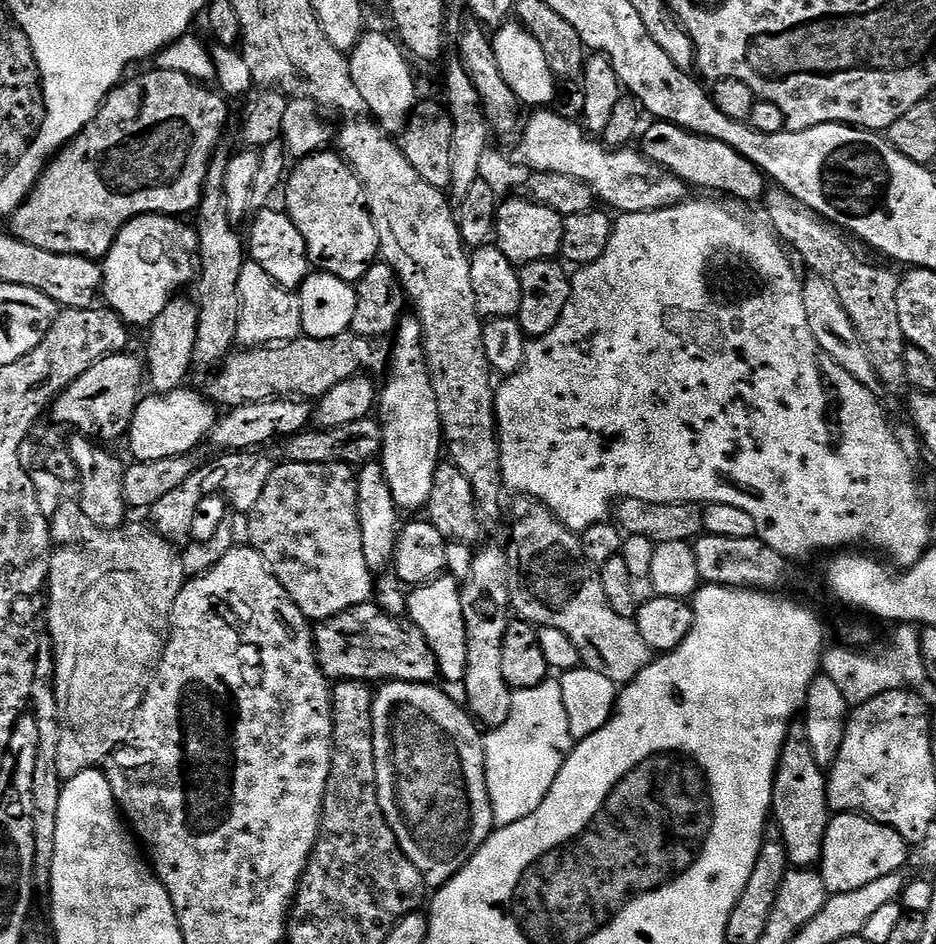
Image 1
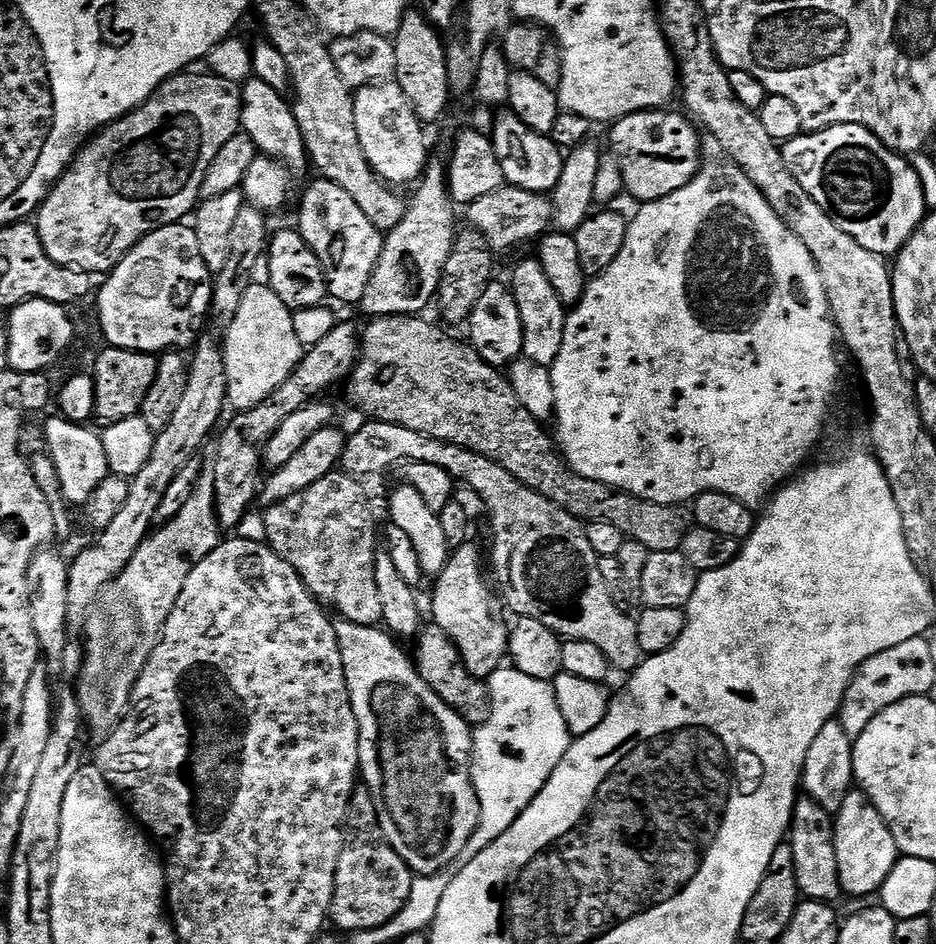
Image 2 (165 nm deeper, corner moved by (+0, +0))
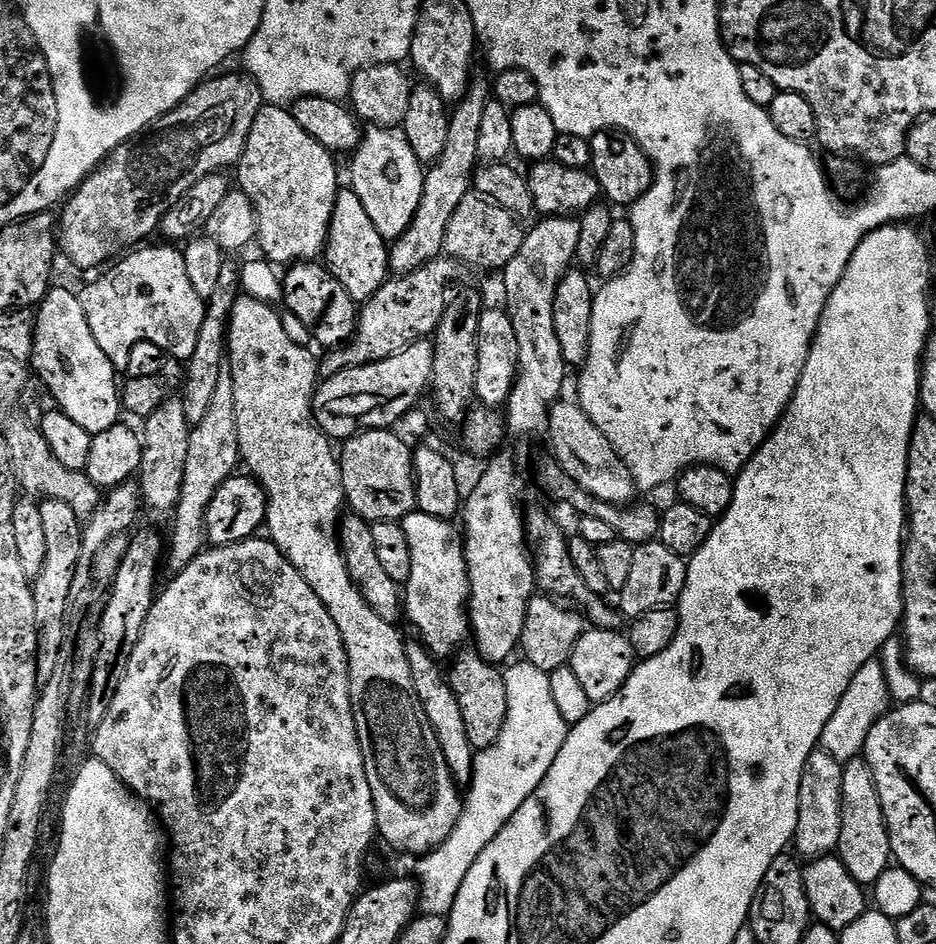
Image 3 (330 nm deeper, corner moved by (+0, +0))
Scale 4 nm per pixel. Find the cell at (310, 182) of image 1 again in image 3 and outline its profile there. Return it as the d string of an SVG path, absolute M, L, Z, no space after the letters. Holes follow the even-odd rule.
M351 190L337 192L322 260L334 278L342 282L346 294L350 294L352 300L363 302L370 299L384 285L384 281L389 279L389 251L389 245L382 234L378 234L374 222L370 222L370 214L366 214L358 194Z

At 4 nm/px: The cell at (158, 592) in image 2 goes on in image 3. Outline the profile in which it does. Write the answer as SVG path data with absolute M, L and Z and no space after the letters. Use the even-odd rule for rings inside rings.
M225 366L222 374L218 374L218 387L215 388L214 398L210 401L210 410L206 410L206 418L202 418L202 422L195 424L190 434L190 450L186 458L180 505L175 510L174 523L171 525L171 527L173 526L172 544L170 540L166 548L166 564L172 567L173 573L181 572L186 565L194 562L194 558L200 555L205 547L206 510L210 506L218 486L222 486L222 482L230 479L240 463L232 369Z

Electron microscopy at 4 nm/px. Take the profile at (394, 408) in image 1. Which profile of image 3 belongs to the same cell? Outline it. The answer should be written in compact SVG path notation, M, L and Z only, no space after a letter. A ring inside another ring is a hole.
M419 510L405 516L402 523L406 542L410 542L410 578L402 588L402 608L406 620L408 616L420 635L417 636L419 643L437 661L447 661L470 640L468 563L464 557L464 541L455 523L435 520Z

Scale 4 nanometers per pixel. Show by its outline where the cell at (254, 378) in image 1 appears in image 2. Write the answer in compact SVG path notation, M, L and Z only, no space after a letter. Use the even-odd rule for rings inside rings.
M420 314L381 316L369 319L368 325L362 328L362 355L348 377L346 387L349 398L368 415L365 417L406 426L406 430L474 450L498 462L498 466L510 470L510 474L518 478L518 482L530 486L530 490L541 492L565 508L575 520L588 524L610 522L610 526L615 526L625 538L642 542L648 553L680 551L682 538L686 538L688 529L694 524L687 507L643 500L629 492L619 492L602 482L582 478L572 471L561 456L555 439L549 433L548 436L544 433L545 425L536 420L534 414L522 406L522 402L518 402L518 394L514 394L514 386L507 375L501 369L486 364L471 343L459 344L451 340L439 323L431 324L424 318Z

